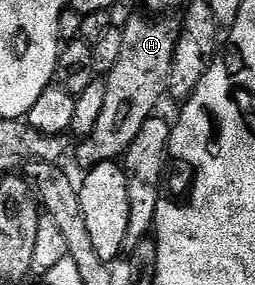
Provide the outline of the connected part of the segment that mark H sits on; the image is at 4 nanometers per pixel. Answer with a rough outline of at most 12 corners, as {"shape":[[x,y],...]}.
{"shape":[[182,22],[123,27],[83,168],[123,159],[168,94]]}

